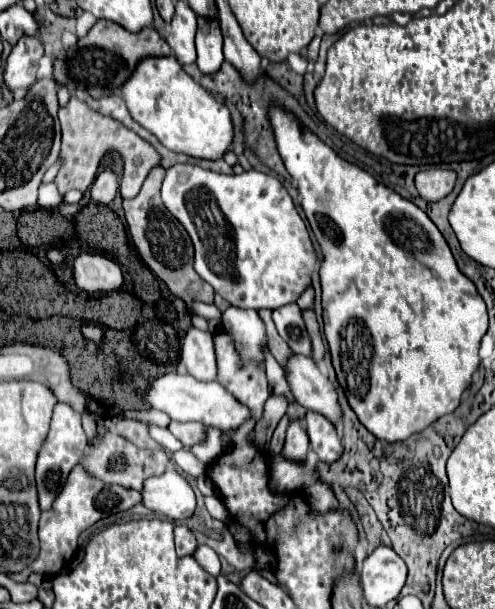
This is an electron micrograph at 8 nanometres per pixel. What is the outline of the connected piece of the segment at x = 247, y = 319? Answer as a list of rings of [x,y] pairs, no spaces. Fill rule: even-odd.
[[[229,306],[223,312],[223,328],[233,336],[239,354],[245,360],[263,362],[261,344],[267,342],[265,326],[255,310]]]

